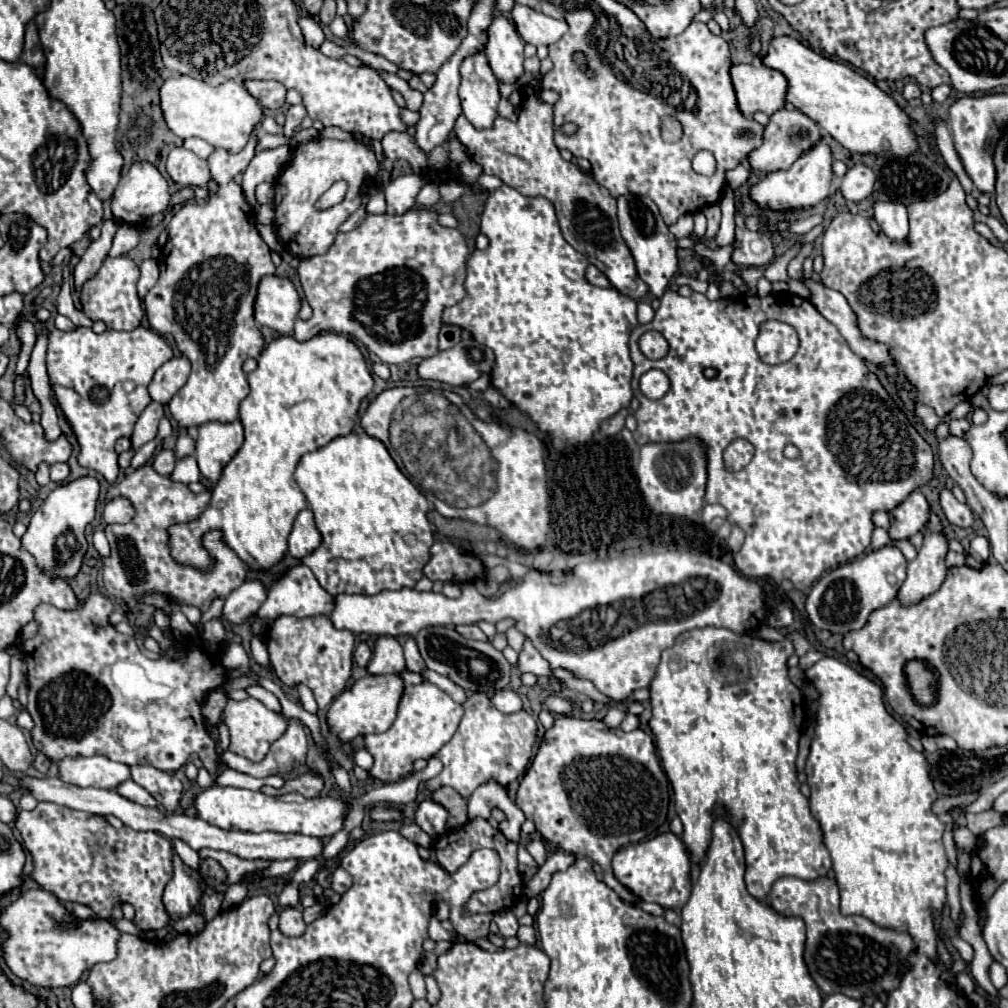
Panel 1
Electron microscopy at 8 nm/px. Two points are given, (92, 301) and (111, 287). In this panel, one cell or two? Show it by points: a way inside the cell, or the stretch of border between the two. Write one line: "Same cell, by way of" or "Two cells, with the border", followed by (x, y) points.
Same cell, by way of (101, 295)

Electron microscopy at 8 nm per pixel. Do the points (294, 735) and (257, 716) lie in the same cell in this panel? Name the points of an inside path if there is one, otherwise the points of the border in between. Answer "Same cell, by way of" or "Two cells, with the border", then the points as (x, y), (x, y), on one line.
Two cells, with the border (229, 751), (243, 758), (248, 758), (251, 762), (262, 762), (268, 754), (271, 744), (285, 733), (288, 720)

